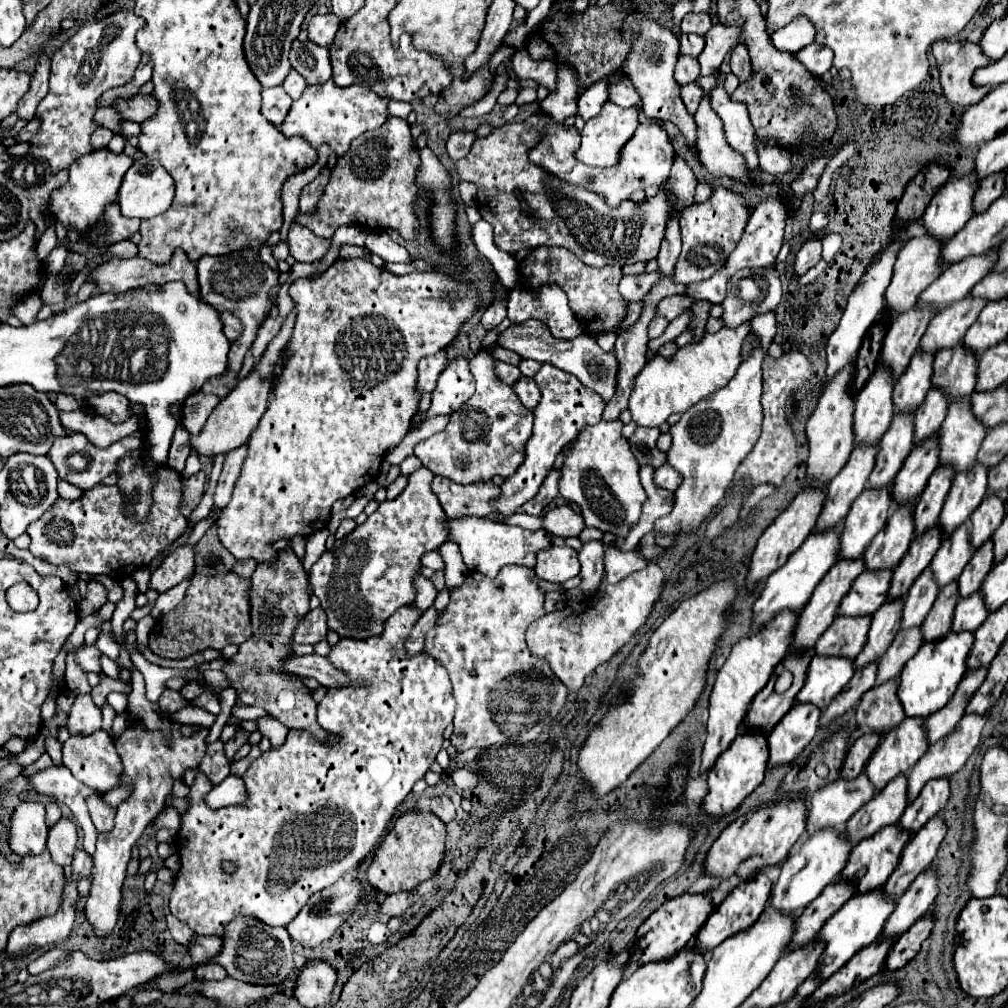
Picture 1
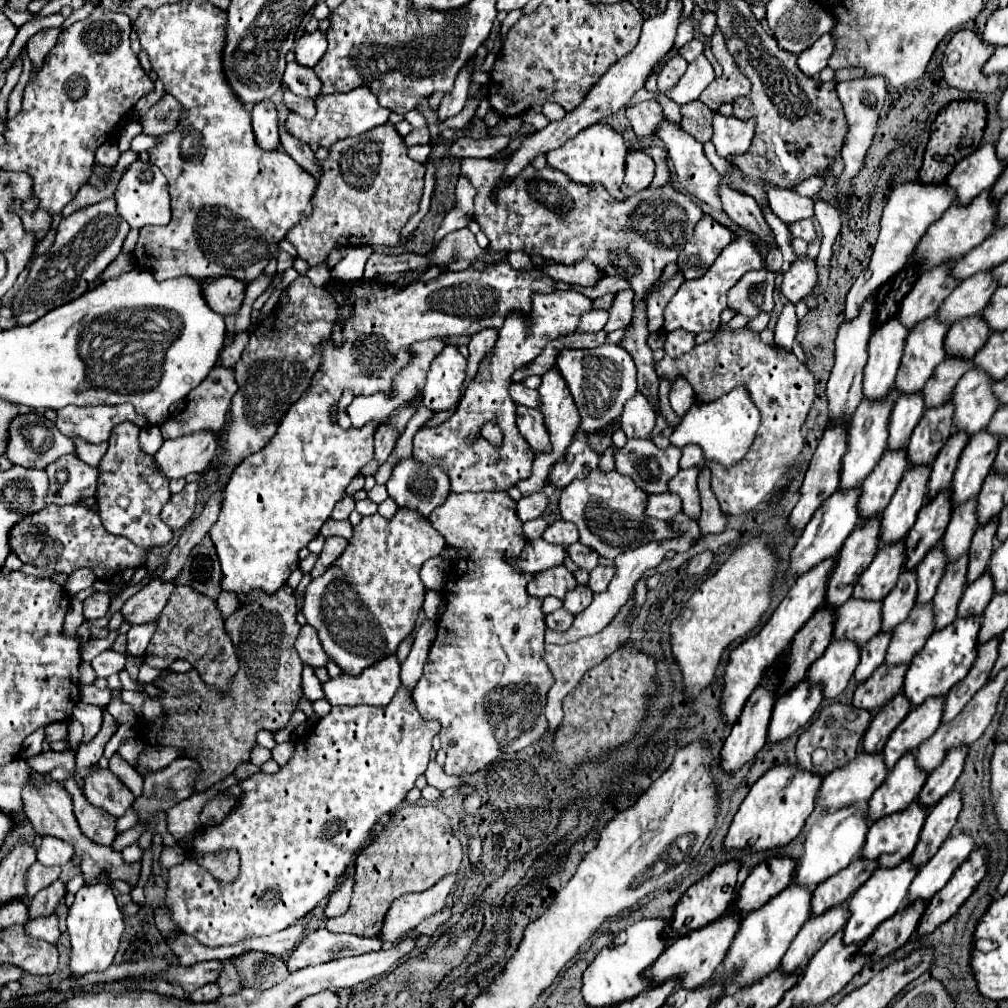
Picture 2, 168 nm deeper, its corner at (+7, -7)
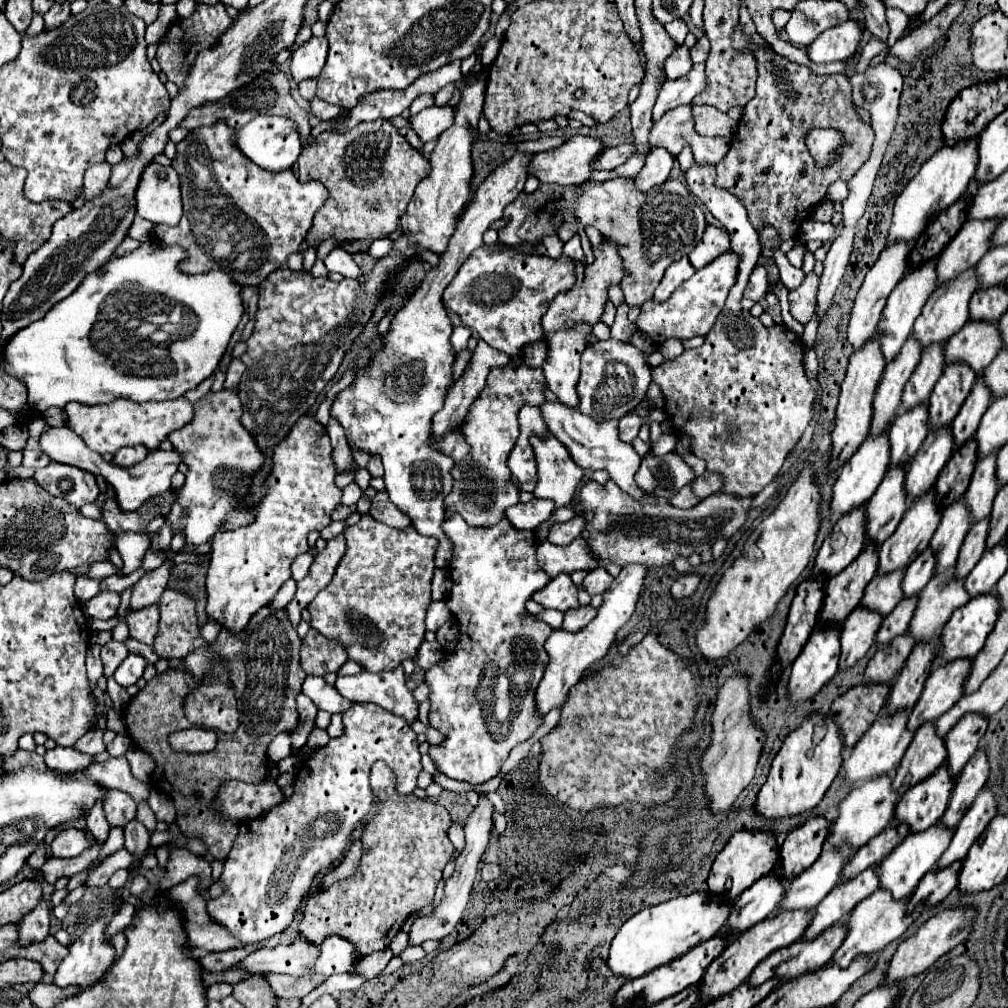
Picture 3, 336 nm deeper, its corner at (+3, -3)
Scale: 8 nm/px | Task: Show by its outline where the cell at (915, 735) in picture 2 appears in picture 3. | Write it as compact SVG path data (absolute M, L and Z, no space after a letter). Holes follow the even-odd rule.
M957 658L957 662L943 662L931 670L921 698L909 714L909 730L917 730L927 720L939 718L961 698L963 684L971 674L971 664L973 658Z

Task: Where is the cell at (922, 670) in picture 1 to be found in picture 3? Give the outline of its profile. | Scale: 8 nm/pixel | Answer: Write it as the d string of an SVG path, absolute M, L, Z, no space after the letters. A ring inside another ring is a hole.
M979 594L961 606L949 618L941 632L941 656L945 662L963 656L977 656L985 638L993 630L999 616L999 598L993 594Z

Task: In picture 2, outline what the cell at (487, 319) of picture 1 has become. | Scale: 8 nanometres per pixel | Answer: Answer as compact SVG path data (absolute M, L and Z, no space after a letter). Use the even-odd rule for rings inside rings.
M485 328L471 338L471 342L469 342L469 360L467 360L467 378L475 376L479 362L491 352L495 340L497 340L497 330L493 330L493 328Z

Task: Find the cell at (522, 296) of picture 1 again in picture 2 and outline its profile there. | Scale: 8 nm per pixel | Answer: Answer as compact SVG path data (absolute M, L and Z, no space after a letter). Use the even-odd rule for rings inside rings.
M557 290L551 294L533 294L531 314L509 312L503 328L499 330L499 338L493 346L491 358L481 364L481 370L467 382L461 404L453 412L453 416L435 426L421 428L413 440L413 460L425 466L441 466L451 480L453 492L481 492L481 490L507 490L515 482L527 478L531 474L533 450L515 424L515 402L509 398L509 382L511 374L535 360L541 350L551 342L567 334L575 334L579 328L581 314L593 310L593 300L573 292L573 290ZM485 422L497 422L503 432L501 446L491 446L487 438L481 438L481 426Z

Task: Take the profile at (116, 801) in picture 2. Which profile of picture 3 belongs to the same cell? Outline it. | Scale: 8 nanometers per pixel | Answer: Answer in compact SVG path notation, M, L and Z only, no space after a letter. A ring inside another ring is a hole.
M107 790L103 808L105 808L107 822L111 826L119 826L119 828L123 828L127 822L131 822L137 814L137 806L135 806L133 798L119 790Z

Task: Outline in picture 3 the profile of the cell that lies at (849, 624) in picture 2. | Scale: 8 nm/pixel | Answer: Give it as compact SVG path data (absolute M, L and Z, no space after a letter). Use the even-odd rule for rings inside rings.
M897 570L897 574L889 574L889 578L875 576L865 588L861 606L879 610L883 616L887 616L901 600L901 586L897 586L897 582L901 582L901 574L905 574L905 570Z

